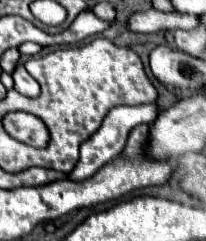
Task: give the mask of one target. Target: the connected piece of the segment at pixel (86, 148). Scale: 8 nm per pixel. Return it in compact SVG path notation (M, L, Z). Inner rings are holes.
M144 103L144 105L134 105L134 107L128 107L128 105L120 105L120 107L114 107L104 123L102 123L102 129L98 129L88 141L82 143L80 147L80 159L74 167L72 173L68 173L68 179L72 181L84 181L84 177L80 175L90 175L90 171L98 171L102 165L106 165L108 161L112 161L114 157L118 157L126 145L126 139L130 135L130 131L140 125L140 123L152 123L154 119L158 117L158 105L156 103Z

